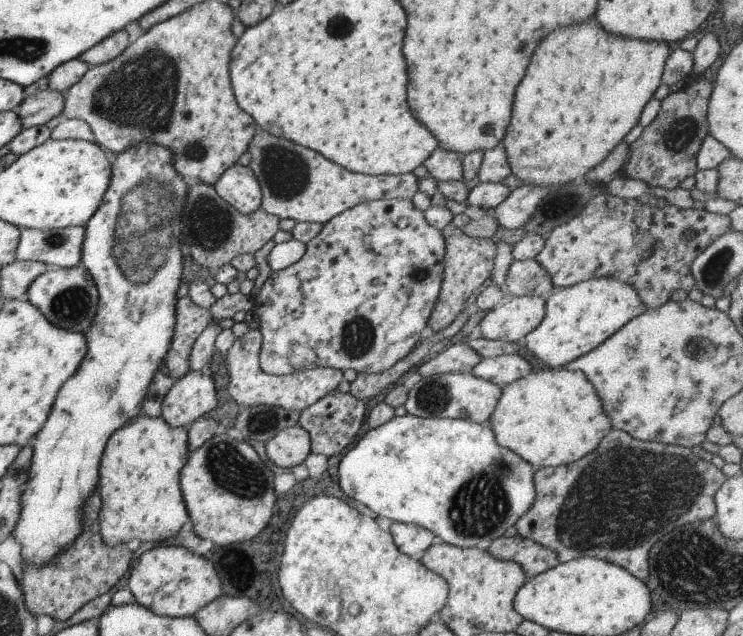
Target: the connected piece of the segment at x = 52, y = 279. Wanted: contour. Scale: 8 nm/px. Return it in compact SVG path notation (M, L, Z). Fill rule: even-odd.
M81 264L75 267L48 267L26 288L28 301L55 326L65 330L85 332L95 316L97 289L93 279Z

